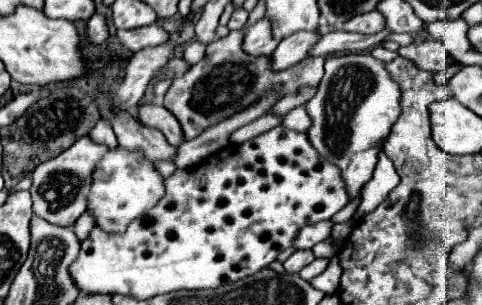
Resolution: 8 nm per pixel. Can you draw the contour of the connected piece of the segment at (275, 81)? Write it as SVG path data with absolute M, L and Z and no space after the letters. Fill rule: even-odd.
M230 31L226 37L210 43L206 47L206 55L196 65L192 65L182 77L176 77L170 85L164 97L164 107L180 121L184 129L184 139L198 137L208 127L236 115L238 111L248 109L250 105L254 105L270 93L286 97L290 93L298 93L302 87L318 87L324 75L322 57L308 55L306 59L284 71L274 71L270 57L248 55L242 49L244 35L244 31Z

